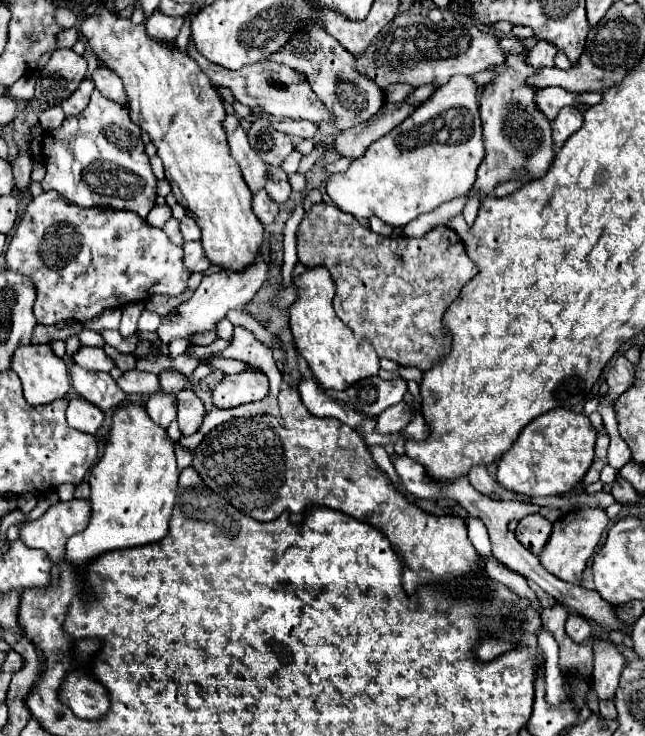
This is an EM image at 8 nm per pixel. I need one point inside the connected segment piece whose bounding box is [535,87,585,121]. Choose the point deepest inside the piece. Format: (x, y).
(551, 100)

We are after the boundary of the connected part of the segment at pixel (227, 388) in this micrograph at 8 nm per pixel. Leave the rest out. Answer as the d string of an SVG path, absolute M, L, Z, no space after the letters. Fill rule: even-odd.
M245 369L235 375L225 375L213 389L213 403L219 409L237 407L251 401L261 401L269 393L269 381L263 371Z

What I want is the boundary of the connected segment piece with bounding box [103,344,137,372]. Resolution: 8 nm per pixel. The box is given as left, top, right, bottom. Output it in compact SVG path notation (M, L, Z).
M105 344L103 349L107 353L107 355L115 361L115 365L122 372L130 371L136 368L137 359L133 356L121 354L108 344Z

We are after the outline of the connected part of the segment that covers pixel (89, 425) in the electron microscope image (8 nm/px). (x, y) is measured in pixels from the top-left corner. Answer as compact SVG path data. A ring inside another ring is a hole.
M71 397L67 407L67 421L71 427L83 431L83 433L97 433L97 429L103 423L103 411L81 397Z

